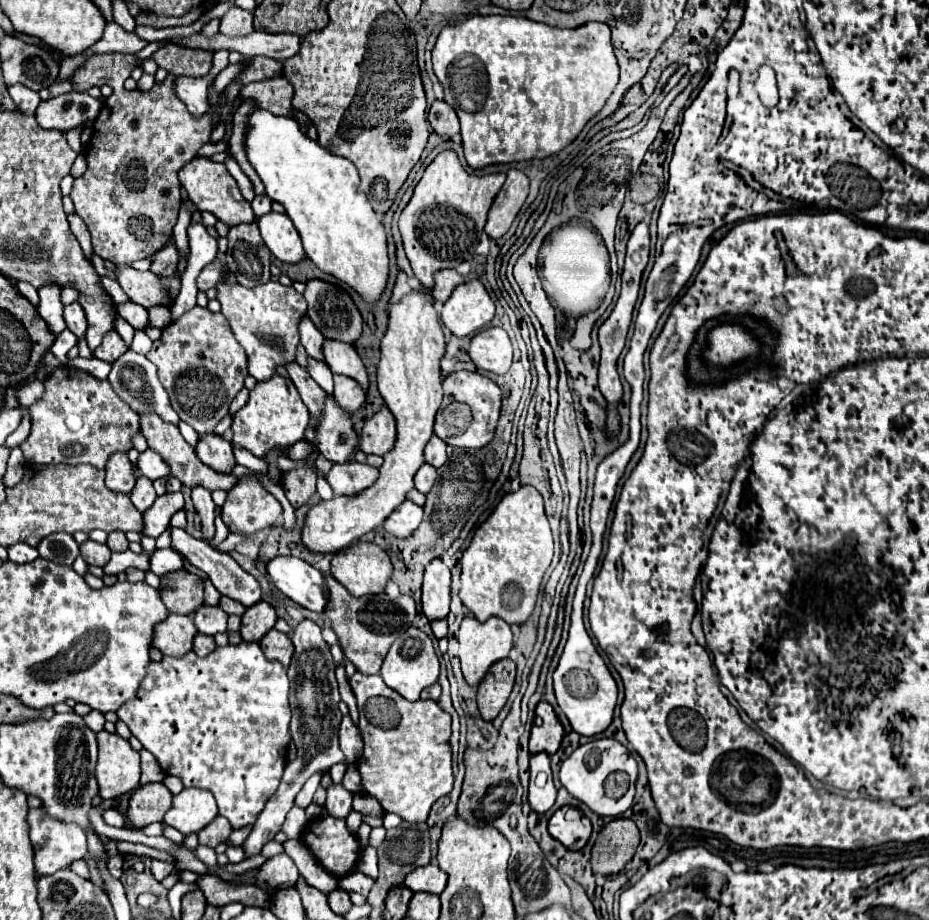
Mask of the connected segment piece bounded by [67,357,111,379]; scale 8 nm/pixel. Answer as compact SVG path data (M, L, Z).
M77 357L77 359L69 361L67 365L75 367L75 369L83 369L85 373L91 373L91 375L95 375L99 379L105 379L109 375L109 371L111 371L111 365L105 363L105 361L101 361L101 359L97 359L97 357L89 357L89 359Z

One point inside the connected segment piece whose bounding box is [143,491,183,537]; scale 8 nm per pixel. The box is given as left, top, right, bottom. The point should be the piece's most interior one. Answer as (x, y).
(157, 518)

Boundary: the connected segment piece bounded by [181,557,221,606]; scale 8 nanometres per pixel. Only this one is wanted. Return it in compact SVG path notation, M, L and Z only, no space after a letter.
M181 557L183 559L183 567L187 569L187 571L191 571L191 573L195 573L198 577L201 577L204 582L204 603L208 605L218 606L219 599L221 594L216 590L210 581L209 577L207 577L207 573L203 573L201 569L197 569L197 567L193 567L189 561L187 561L187 557Z

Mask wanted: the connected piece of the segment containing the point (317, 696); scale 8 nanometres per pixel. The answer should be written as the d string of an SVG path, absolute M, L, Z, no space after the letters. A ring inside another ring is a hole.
M305 619L297 625L297 629L291 635L291 641L295 645L295 653L289 665L289 679L291 679L291 711L293 711L293 719L291 719L291 737L293 743L297 745L297 759L287 763L283 779L279 789L275 791L275 795L267 801L265 809L261 811L259 819L255 821L255 827L251 831L251 835L245 839L243 847L245 847L245 855L257 855L261 851L261 847L273 839L273 835L281 829L285 815L289 813L289 809L293 807L293 799L295 795L301 791L303 783L320 771L330 769L331 766L339 761L345 761L341 749L339 749L339 725L341 725L341 711L339 711L339 691L337 691L337 681L335 681L335 663L333 657L329 653L329 645L323 641L321 637L321 629L319 625L315 625L313 621ZM303 683L315 683L315 693L309 697L309 693L305 693L305 699L299 699L297 705L297 695L303 689Z

